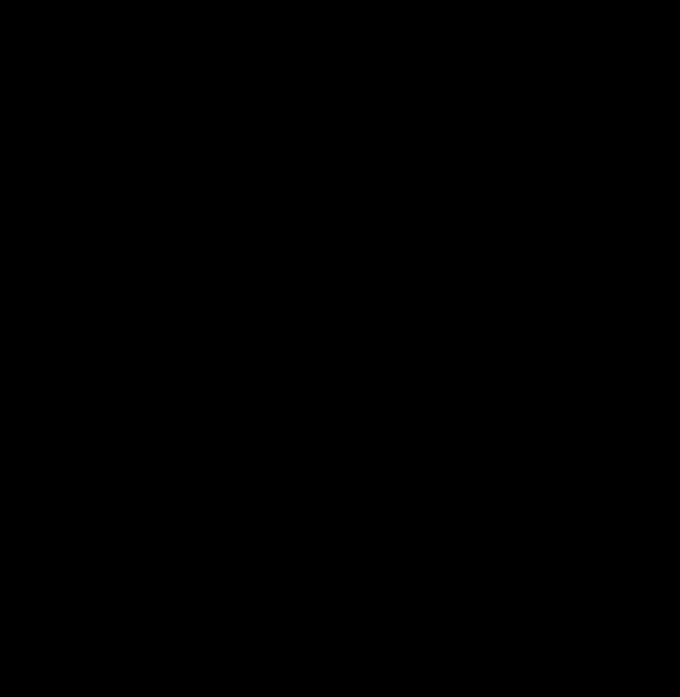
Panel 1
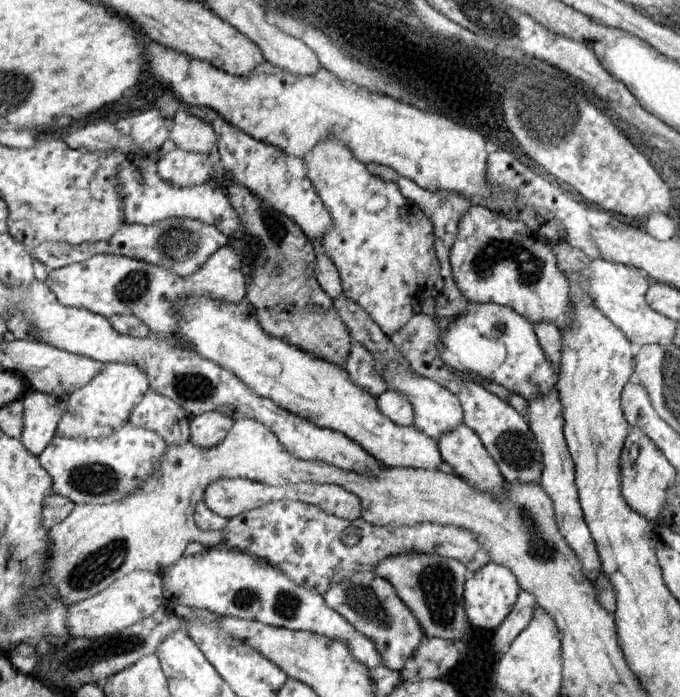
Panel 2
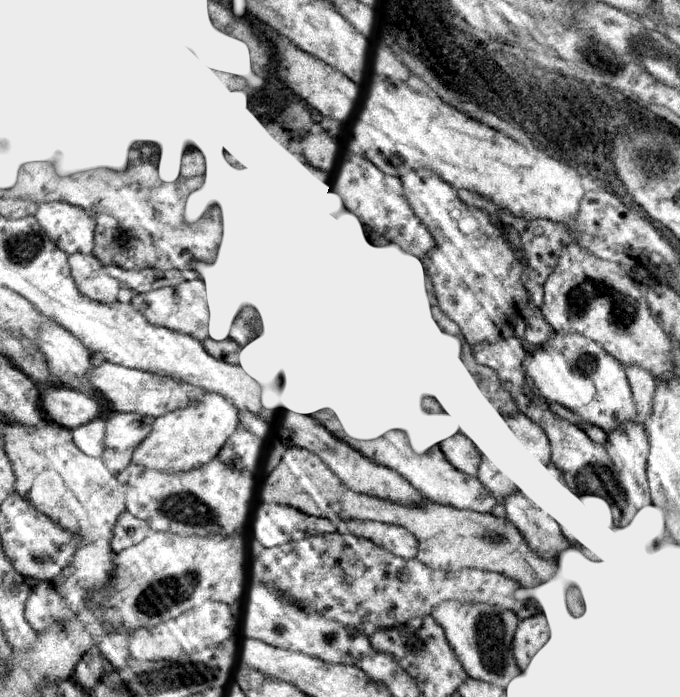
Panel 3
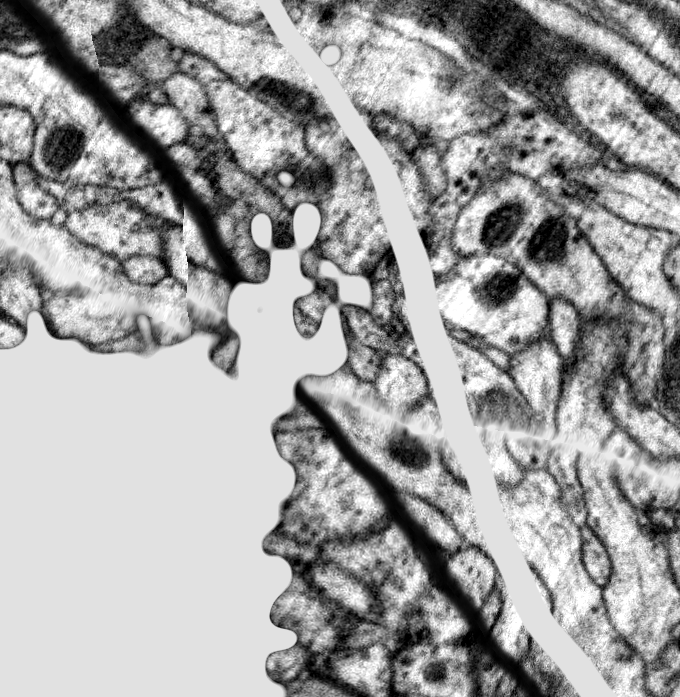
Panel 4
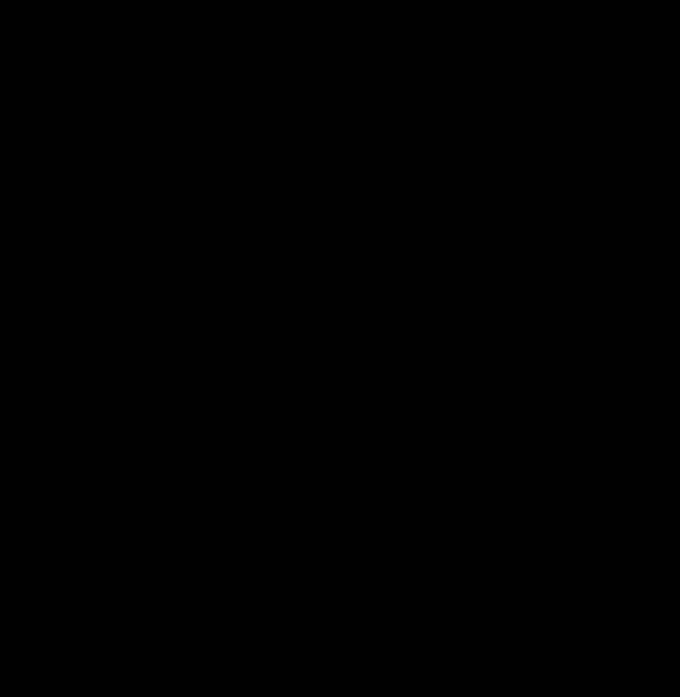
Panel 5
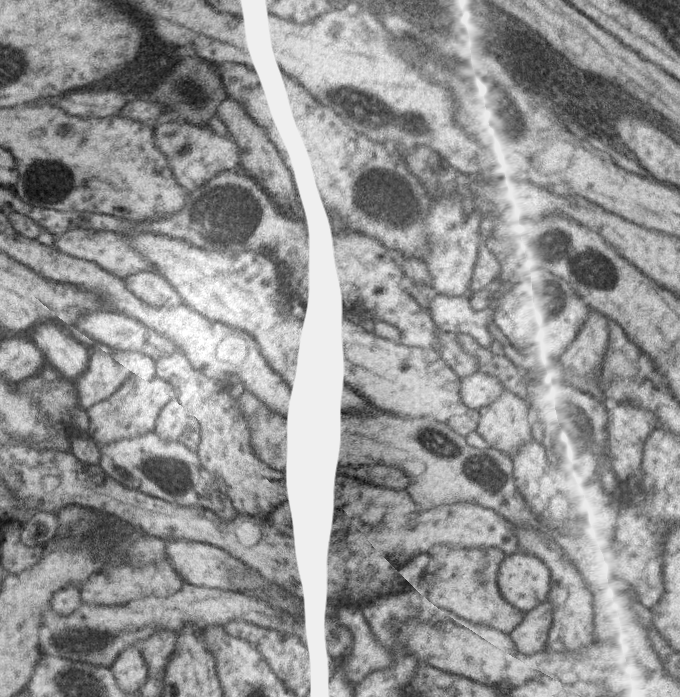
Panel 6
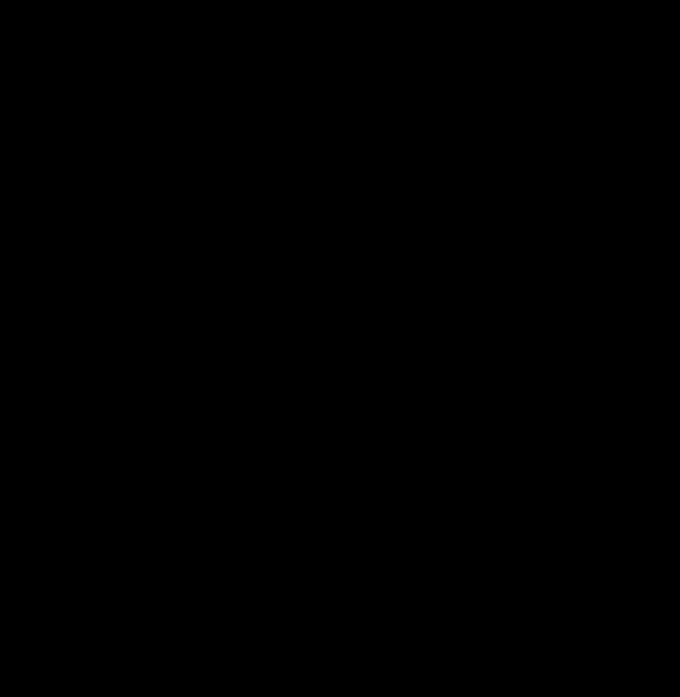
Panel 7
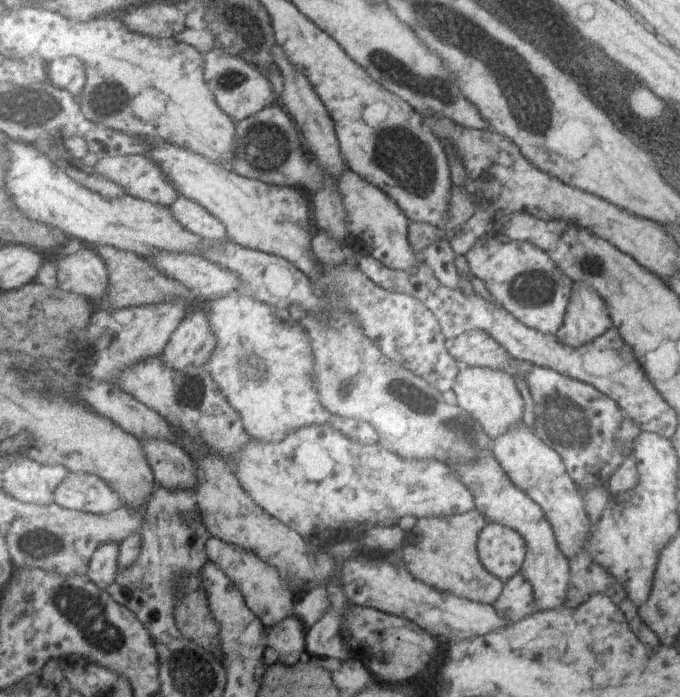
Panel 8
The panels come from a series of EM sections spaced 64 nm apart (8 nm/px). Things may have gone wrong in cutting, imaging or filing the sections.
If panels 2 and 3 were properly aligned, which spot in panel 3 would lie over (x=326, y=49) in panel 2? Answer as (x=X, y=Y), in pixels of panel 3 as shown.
(x=421, y=69)

